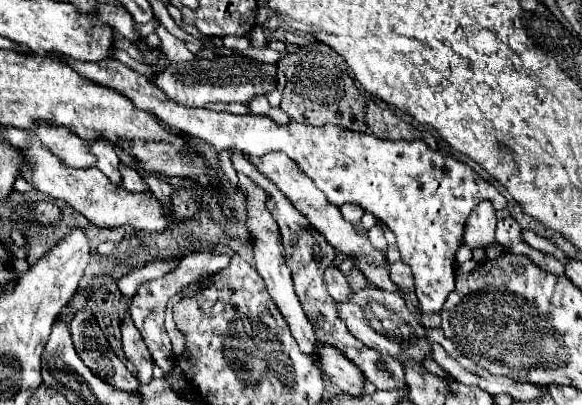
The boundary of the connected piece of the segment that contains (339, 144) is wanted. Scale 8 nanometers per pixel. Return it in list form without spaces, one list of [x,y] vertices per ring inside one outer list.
[[[64,58],[64,60],[80,76],[96,82],[98,86],[116,90],[122,96],[126,96],[132,104],[136,104],[136,108],[156,114],[156,118],[166,128],[180,130],[194,138],[200,138],[200,140],[212,144],[218,152],[220,150],[228,152],[228,150],[236,148],[250,156],[262,156],[262,154],[280,150],[280,152],[288,154],[294,162],[298,162],[298,166],[304,170],[304,174],[308,174],[314,180],[314,184],[326,194],[326,198],[332,204],[336,204],[336,206],[342,206],[346,202],[360,204],[366,212],[374,214],[378,220],[388,224],[388,228],[394,232],[402,260],[412,268],[414,282],[416,282],[416,296],[420,300],[420,310],[424,314],[436,314],[442,308],[442,304],[446,302],[448,294],[454,292],[454,262],[456,262],[458,240],[464,232],[464,224],[466,224],[470,212],[474,210],[474,206],[480,200],[506,202],[506,198],[490,182],[486,182],[480,174],[476,174],[468,164],[462,164],[450,156],[442,156],[438,150],[432,150],[424,140],[392,142],[392,140],[380,140],[370,134],[356,134],[354,130],[344,130],[344,128],[332,126],[332,124],[316,128],[316,126],[290,122],[286,126],[280,126],[268,116],[256,116],[256,114],[234,116],[228,112],[214,112],[214,110],[206,110],[206,108],[186,108],[186,106],[172,102],[166,94],[160,94],[160,90],[156,90],[156,86],[152,86],[146,76],[134,72],[132,68],[124,66],[116,58],[106,58],[102,62],[76,62],[74,58]]]

